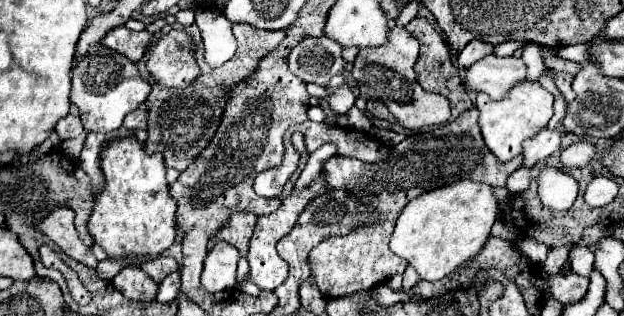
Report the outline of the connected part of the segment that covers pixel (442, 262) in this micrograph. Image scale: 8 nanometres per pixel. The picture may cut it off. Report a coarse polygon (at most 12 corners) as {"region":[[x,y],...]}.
{"region":[[458,181],[412,199],[390,249],[438,281],[480,253],[494,187]]}

